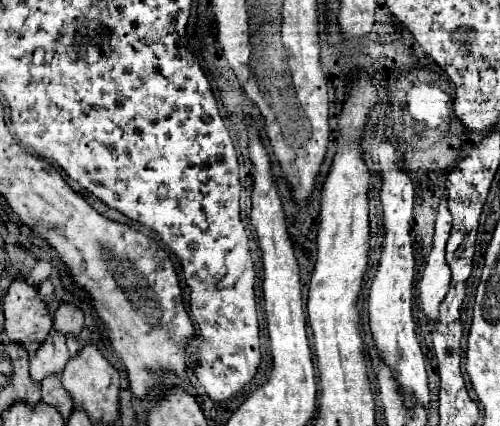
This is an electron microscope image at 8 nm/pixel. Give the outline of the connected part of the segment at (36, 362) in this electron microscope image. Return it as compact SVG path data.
M52 331L46 341L40 343L40 349L30 355L30 375L40 383L46 375L64 371L68 359L70 353L66 347L66 337L58 331Z

